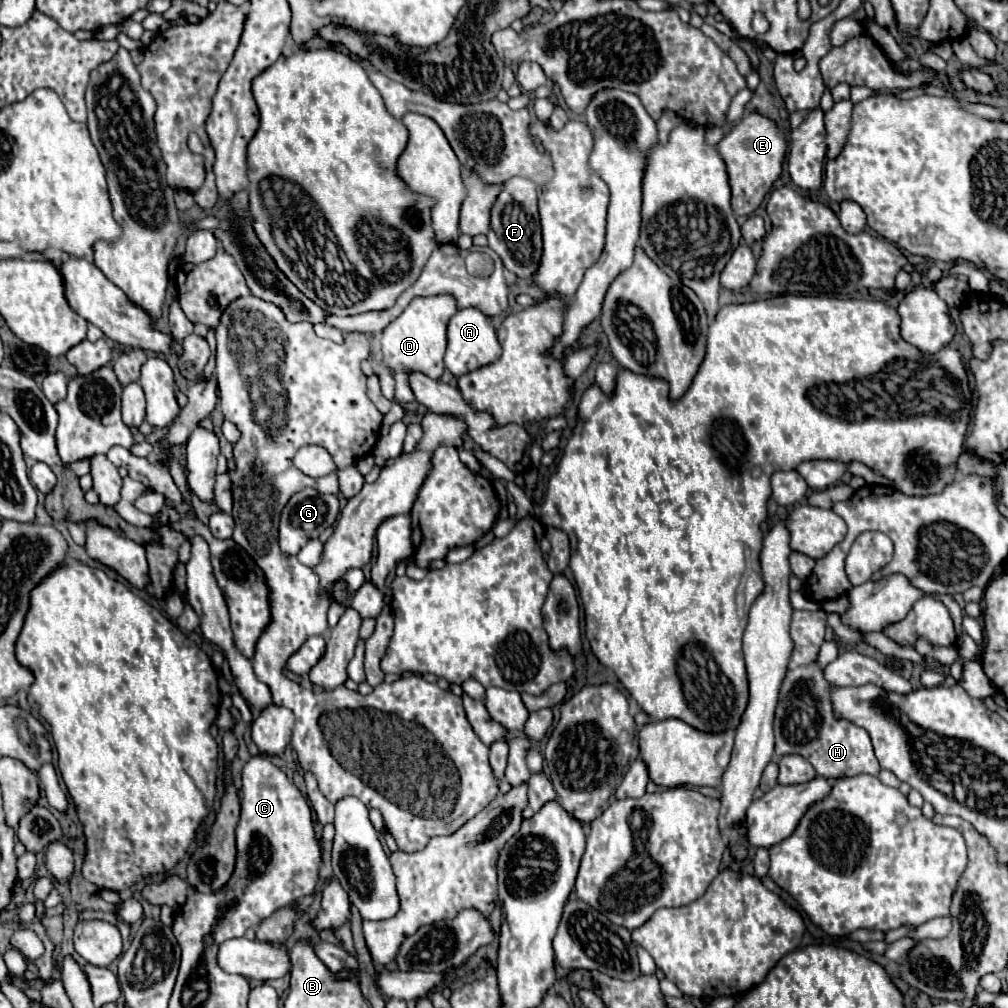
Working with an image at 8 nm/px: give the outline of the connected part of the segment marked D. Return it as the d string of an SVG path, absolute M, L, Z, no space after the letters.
M451 294L413 298L409 306L381 332L381 354L383 362L395 372L395 400L399 404L415 400L407 382L409 370L419 370L433 380L441 378L445 370L443 354L447 346L447 322L455 312L457 312L457 300Z

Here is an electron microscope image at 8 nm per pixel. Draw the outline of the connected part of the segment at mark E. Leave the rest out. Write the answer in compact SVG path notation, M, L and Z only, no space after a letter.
M757 112L745 116L721 138L721 142L717 144L717 152L721 154L727 166L729 186L733 192L731 206L735 214L749 216L763 202L765 194L771 190L773 182L779 178L783 170L785 150L787 150L787 142L785 136L777 130L777 124Z

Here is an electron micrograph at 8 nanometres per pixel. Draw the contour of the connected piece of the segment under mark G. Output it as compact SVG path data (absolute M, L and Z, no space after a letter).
M305 488L291 496L291 500L285 504L281 512L279 522L279 546L285 554L297 554L309 540L317 538L325 528L333 526L339 516L339 498L335 494L321 496L313 488Z

